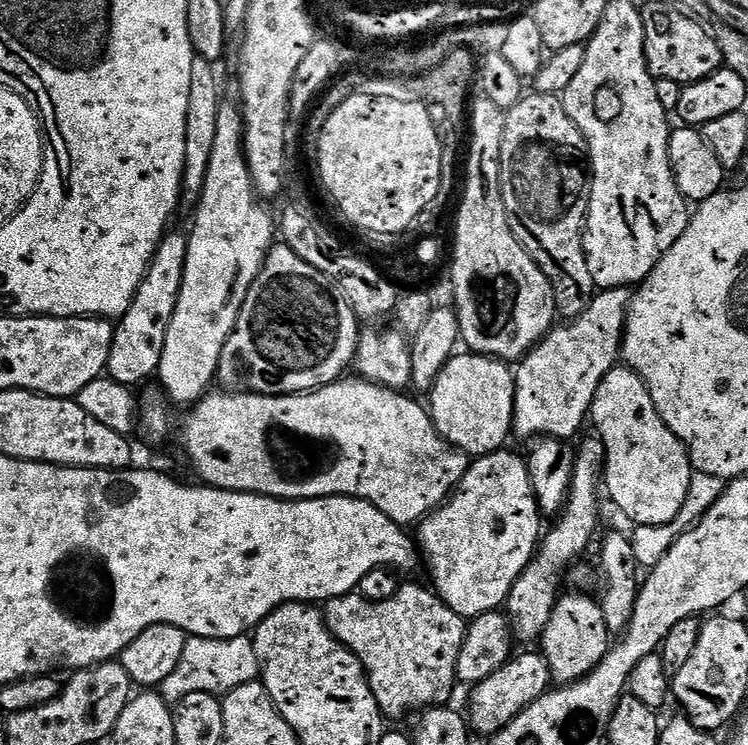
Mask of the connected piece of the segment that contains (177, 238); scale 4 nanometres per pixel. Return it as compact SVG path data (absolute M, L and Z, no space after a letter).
M169 231L157 246L148 273L142 278L126 314L119 317L115 325L106 369L108 379L137 386L159 373L162 350L166 346L166 330L170 330L170 318L174 318L174 306L182 290L187 253L188 238L183 231Z

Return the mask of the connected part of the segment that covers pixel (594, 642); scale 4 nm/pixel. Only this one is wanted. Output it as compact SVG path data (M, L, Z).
M561 595L550 614L550 622L546 622L543 644L543 658L557 685L573 684L583 676L588 676L598 666L598 662L602 662L610 647L610 633L606 618L602 618L599 603L588 596Z

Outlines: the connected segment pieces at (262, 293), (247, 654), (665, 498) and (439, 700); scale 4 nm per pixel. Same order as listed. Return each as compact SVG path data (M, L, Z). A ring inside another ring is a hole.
M280 242L269 248L258 278L242 302L242 310L236 319L236 325L220 355L218 380L229 389L256 392L260 396L294 396L302 392L314 392L337 380L349 371L356 359L356 343L360 337L361 325L354 310L333 284L331 278L314 270L310 262L302 262L294 250Z
M247 635L225 640L188 636L186 650L182 650L182 658L178 666L166 677L166 682L158 685L158 691L169 705L174 706L179 700L186 698L186 694L195 692L227 694L238 686L257 679L259 674L258 654Z
M627 366L610 369L606 378L598 386L592 399L590 424L593 424L595 435L604 444L604 479L606 494L616 502L616 508L636 526L666 526L666 522L674 522L678 518L678 510L682 510L682 502L686 502L688 483L694 471L689 458L688 447L676 437L674 430L662 422L658 410L654 406L654 398L650 398L650 390L646 390L646 382L642 382L635 370Z
M401 583L400 588L386 602L370 602L359 594L335 596L322 608L324 624L346 647L360 659L368 677L368 685L385 717L408 716L433 706L444 706L452 696L452 687L457 687L456 663L462 650L466 621L450 606L442 602L431 587L420 584Z

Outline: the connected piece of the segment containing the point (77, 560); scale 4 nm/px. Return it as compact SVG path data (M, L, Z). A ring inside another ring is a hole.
M67 552L65 556L60 556L52 568L48 568L48 581L46 582L46 595L48 604L68 620L68 624L76 624L76 628L100 628L103 624L108 624L114 614L114 602L112 601L112 591L114 582L112 581L112 568L108 568L108 560L104 556L99 556L97 552Z

